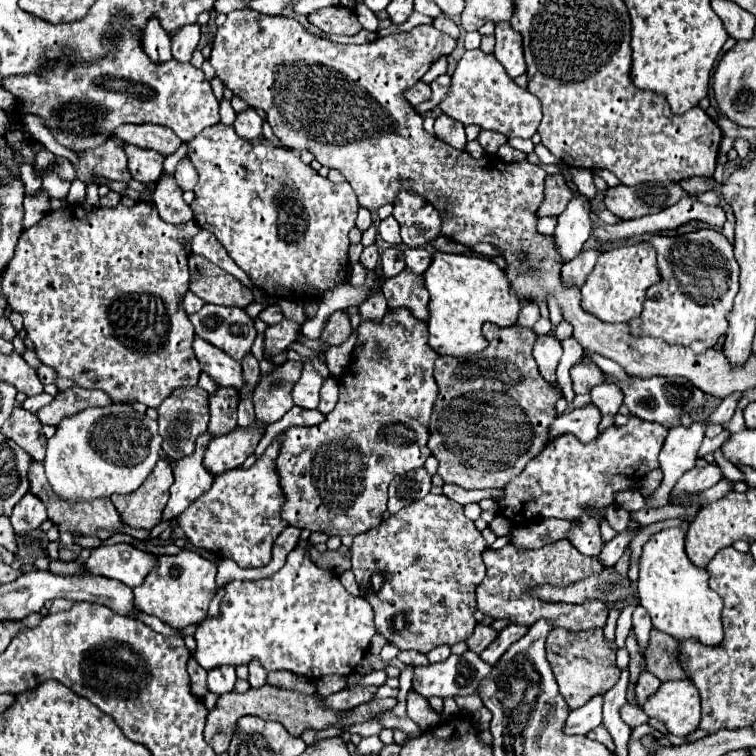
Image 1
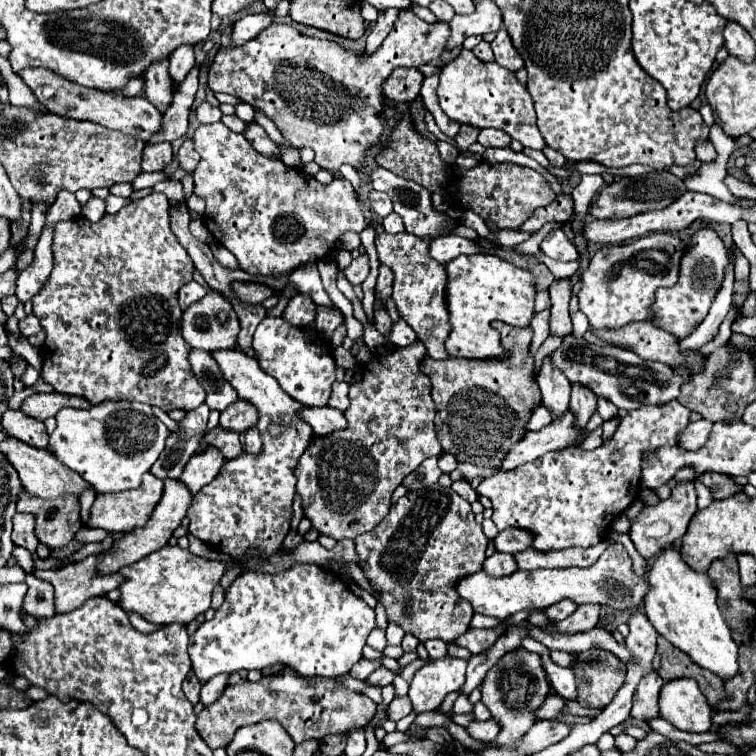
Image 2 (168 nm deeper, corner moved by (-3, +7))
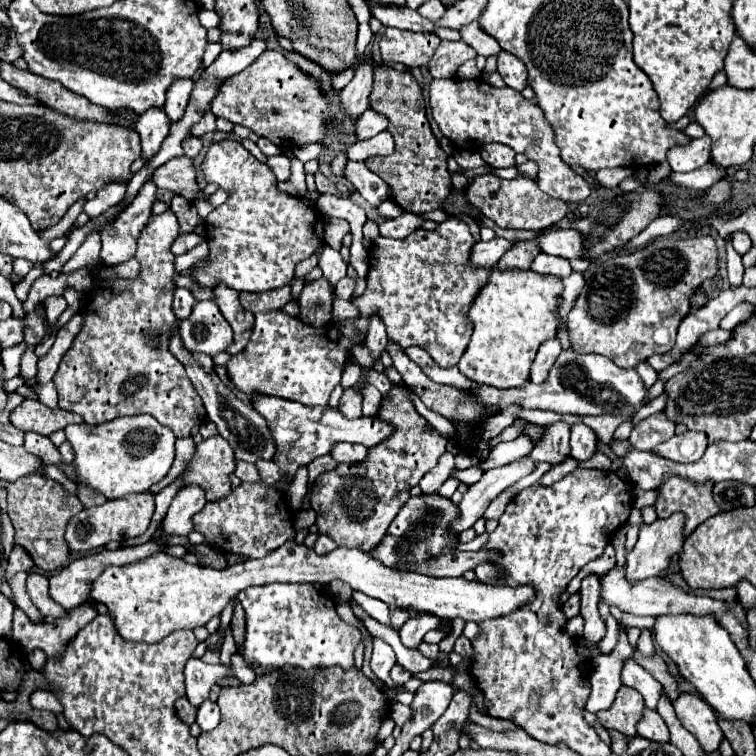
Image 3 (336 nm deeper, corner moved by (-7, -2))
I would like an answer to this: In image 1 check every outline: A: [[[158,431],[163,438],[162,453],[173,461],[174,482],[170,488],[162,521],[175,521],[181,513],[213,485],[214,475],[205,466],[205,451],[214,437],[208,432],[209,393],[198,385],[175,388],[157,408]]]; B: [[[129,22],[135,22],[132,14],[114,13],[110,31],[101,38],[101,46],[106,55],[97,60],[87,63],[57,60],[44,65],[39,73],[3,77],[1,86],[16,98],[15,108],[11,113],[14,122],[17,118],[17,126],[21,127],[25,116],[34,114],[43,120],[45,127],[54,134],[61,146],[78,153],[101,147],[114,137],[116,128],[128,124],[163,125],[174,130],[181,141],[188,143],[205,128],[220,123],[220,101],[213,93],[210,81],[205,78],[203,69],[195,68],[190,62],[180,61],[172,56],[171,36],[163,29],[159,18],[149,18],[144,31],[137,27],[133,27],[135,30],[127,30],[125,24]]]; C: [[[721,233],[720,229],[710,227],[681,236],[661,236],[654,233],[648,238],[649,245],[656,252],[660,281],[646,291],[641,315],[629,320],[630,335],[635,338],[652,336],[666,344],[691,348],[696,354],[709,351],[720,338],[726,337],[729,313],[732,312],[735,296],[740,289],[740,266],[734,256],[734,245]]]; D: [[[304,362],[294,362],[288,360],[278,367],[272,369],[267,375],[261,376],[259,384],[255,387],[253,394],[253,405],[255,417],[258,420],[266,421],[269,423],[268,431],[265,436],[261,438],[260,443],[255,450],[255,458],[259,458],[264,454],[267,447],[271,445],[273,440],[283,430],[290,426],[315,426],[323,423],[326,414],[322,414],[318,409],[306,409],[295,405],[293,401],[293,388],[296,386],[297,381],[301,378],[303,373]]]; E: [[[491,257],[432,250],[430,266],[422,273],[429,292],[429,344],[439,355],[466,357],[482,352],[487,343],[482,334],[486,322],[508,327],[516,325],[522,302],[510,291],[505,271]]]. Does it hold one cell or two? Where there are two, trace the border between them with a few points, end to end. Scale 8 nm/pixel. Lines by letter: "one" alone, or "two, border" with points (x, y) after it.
A: two, border (207, 431), (205, 430), (193, 442), (193, 450), (191, 452), (177, 458), (173, 462)
B: two, border (142, 31), (141, 38), (144, 51), (152, 59), (160, 62), (174, 57)
C: one
D: two, border (295, 405), (279, 419), (269, 424)
E: one

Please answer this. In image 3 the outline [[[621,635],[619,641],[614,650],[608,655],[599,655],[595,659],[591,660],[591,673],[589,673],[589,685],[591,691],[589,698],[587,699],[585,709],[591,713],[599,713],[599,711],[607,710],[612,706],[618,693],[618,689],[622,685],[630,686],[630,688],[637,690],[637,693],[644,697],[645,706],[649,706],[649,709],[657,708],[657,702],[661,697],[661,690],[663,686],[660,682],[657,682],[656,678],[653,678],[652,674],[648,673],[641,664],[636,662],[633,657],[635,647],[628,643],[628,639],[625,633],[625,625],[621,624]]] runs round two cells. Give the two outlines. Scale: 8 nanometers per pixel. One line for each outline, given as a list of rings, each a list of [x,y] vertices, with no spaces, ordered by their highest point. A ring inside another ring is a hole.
[[[621,624],[621,635],[614,650],[608,655],[599,655],[591,660],[591,673],[589,673],[589,685],[591,691],[587,699],[585,709],[591,713],[607,710],[612,706],[621,688],[621,671],[624,661],[633,657],[635,647],[628,643],[625,633],[625,625]]]
[[[634,657],[624,661],[621,681],[623,685],[637,690],[637,693],[644,697],[645,706],[649,706],[649,709],[657,708],[663,686],[657,682],[656,678],[653,678],[652,674],[648,673],[648,670],[638,664]]]

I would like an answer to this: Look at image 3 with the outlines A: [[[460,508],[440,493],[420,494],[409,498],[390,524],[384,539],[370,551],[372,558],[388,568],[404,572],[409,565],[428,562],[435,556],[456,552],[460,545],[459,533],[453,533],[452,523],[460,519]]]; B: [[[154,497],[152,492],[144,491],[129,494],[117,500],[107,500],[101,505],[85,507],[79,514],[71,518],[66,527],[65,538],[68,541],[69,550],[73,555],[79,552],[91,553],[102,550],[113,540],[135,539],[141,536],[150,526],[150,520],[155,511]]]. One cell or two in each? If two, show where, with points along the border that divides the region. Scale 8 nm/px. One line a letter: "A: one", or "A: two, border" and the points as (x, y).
A: one
B: one

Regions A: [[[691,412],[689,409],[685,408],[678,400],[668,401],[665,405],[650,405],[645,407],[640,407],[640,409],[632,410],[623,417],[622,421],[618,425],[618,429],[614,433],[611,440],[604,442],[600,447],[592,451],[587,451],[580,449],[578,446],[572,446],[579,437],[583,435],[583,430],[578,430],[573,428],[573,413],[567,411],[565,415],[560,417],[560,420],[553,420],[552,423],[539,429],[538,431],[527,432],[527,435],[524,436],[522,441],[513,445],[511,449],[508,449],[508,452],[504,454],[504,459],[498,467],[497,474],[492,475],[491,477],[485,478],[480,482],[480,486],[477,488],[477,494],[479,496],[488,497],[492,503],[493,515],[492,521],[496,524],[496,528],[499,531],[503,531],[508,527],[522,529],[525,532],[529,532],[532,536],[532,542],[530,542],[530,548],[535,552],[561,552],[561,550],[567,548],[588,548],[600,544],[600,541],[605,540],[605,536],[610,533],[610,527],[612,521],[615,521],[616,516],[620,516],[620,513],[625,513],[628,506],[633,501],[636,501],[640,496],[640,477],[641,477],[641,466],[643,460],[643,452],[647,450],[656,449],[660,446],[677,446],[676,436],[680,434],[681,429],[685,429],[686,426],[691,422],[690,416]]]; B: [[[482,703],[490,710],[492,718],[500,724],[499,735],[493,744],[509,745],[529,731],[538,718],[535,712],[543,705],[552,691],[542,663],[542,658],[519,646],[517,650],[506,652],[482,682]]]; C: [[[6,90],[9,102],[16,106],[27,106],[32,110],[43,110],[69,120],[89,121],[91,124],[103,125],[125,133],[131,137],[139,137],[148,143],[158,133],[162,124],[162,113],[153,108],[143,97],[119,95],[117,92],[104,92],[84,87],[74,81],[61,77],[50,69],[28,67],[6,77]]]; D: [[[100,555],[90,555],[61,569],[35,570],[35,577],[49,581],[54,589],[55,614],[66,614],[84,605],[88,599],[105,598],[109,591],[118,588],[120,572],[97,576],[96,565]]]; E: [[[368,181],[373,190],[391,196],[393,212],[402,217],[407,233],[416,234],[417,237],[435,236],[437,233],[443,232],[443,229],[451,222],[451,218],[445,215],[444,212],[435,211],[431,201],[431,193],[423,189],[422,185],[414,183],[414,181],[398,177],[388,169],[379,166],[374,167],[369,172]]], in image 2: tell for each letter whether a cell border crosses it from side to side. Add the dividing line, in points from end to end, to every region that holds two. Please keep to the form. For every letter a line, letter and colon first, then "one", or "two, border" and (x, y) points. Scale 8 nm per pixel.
A: two, border (571, 445), (545, 452), (529, 463), (522, 464), (519, 467), (498, 471)
B: one
C: two, border (17, 72), (16, 75), (45, 110)
D: one
E: one

